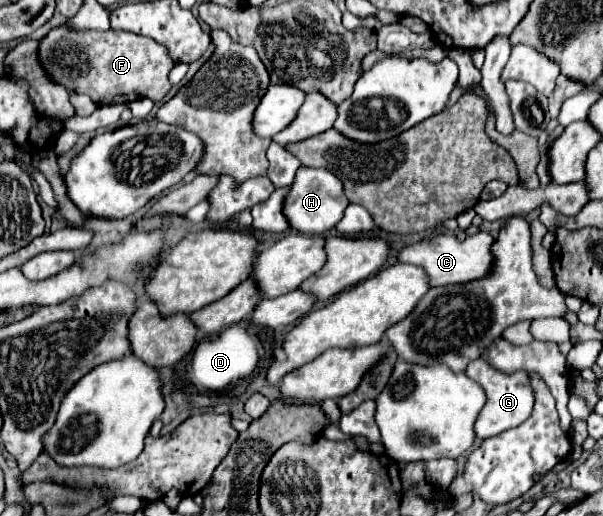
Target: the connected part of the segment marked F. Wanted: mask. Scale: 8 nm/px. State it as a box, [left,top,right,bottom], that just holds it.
[39,22,175,104]

